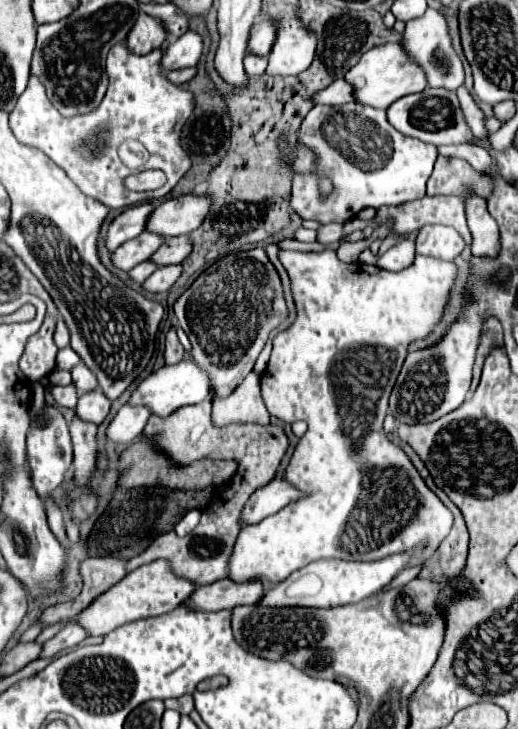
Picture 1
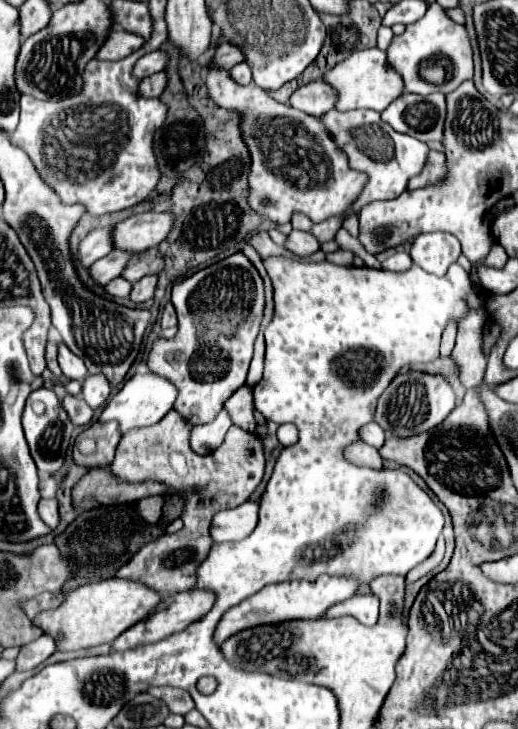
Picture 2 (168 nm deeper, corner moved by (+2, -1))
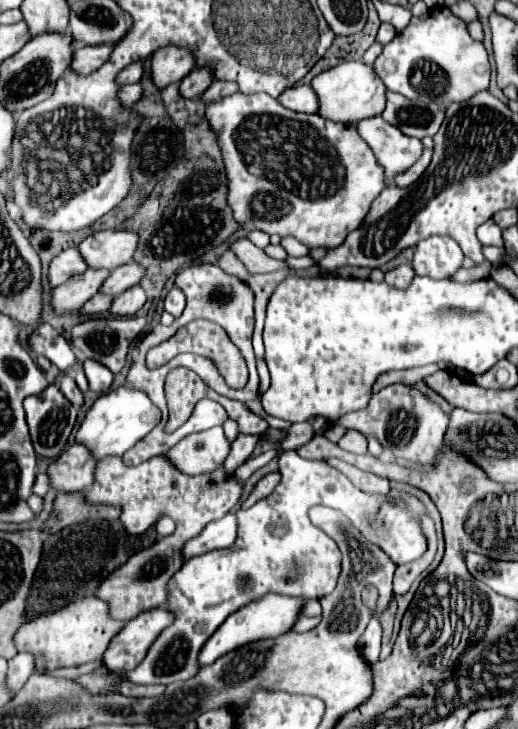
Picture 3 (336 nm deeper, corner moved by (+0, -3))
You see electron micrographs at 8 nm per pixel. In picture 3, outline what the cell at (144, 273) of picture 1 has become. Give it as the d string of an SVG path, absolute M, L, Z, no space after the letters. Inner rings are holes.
M94 295L90 301L86 301L86 305L82 305L80 313L82 313L82 315L102 313L102 311L106 311L106 309L110 307L112 299L114 299L114 297L110 297L110 295Z

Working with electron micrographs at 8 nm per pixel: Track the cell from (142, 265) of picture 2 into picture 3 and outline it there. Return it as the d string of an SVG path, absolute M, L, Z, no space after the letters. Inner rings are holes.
M126 263L114 271L110 271L110 277L102 283L100 293L104 295L120 295L122 291L138 285L138 281L144 277L144 269L136 263Z

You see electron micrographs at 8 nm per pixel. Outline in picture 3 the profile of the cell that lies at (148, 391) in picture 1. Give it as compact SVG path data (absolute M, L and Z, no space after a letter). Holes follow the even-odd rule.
M118 387L114 391L100 395L88 409L76 433L76 443L86 445L86 449L90 449L96 461L102 457L120 457L126 453L126 449L138 443L146 433L150 433L150 429L158 421L160 421L160 409L148 399L146 393L128 387Z

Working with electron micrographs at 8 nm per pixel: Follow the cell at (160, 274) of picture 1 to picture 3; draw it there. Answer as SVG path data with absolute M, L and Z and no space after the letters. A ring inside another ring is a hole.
M134 285L132 289L126 289L126 293L120 293L114 297L110 305L110 313L120 317L132 317L142 309L144 303L146 303L144 289L140 285Z

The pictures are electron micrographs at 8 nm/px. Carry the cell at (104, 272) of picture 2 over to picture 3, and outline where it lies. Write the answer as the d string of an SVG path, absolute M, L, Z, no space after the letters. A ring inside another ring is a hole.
M86 269L82 275L74 275L70 277L70 281L58 285L52 291L52 309L60 315L68 313L68 311L76 311L80 309L90 297L94 297L102 285L102 281L108 277L110 271L106 269Z

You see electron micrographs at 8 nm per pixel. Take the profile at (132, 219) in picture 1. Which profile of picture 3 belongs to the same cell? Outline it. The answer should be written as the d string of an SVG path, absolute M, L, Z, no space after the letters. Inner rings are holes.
M66 249L52 259L52 263L48 267L48 283L50 283L50 287L56 287L78 273L84 273L86 269L88 267L82 261L78 249Z

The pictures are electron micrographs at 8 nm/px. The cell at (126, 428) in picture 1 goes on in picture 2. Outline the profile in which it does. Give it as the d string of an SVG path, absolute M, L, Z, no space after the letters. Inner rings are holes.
M112 421L92 423L76 437L74 463L86 465L86 467L110 465L120 439L122 439L122 435L120 435L120 427L116 427L116 423L112 423Z

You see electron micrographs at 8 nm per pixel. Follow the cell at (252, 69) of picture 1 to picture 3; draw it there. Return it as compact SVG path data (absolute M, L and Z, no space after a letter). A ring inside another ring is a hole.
M214 81L206 93L202 93L202 103L208 105L208 101L218 101L218 97L228 97L230 93L236 93L238 85L236 83L228 83L228 81Z

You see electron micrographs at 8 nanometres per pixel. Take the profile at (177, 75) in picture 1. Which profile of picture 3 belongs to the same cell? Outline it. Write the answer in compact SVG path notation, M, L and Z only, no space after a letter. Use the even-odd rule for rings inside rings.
M136 83L136 85L122 85L118 89L118 99L122 101L122 105L130 107L134 105L134 101L138 101L142 97L142 87Z

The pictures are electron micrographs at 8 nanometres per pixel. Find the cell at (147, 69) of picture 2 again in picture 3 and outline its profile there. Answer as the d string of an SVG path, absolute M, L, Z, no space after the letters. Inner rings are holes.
M134 63L134 65L128 65L126 69L122 69L116 77L118 85L128 85L128 83L138 83L142 77L142 63Z

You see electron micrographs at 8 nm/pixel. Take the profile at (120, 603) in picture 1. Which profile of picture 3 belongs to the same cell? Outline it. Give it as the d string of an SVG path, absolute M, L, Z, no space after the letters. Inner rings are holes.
M84 597L60 611L42 615L24 623L18 633L14 633L14 645L18 651L34 653L36 673L54 671L62 667L78 667L96 659L102 659L110 637L122 629L122 621L114 621L108 615L108 605L98 597Z

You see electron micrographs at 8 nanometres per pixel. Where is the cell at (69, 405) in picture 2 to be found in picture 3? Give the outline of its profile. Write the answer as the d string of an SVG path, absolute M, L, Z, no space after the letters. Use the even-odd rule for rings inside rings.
M64 373L60 379L58 379L58 385L60 385L60 389L62 389L62 393L76 405L76 407L80 407L82 405L82 391L78 389L78 385L76 385L76 381L72 379L72 375L68 375L68 373Z

